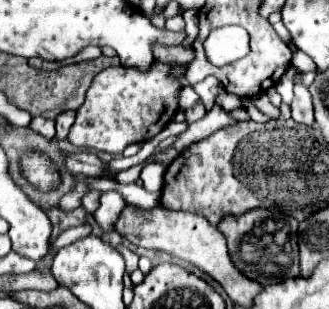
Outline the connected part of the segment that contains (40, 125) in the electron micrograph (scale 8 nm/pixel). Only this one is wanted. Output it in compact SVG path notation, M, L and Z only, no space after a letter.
M32 118L30 128L46 138L54 138L56 130L54 130L54 120L46 120L46 118Z

